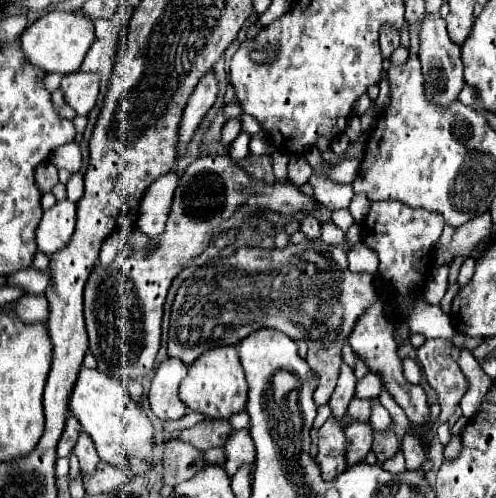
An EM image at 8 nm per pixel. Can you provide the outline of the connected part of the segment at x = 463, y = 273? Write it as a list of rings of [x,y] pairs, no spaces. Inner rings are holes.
[[[467,257],[463,263],[461,263],[461,271],[459,271],[459,285],[467,285],[473,277],[473,257]]]

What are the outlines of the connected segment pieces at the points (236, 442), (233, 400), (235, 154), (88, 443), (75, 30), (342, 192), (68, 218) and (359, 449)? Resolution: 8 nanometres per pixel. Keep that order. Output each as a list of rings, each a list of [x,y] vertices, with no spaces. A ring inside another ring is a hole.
[[[235,429],[235,431],[229,435],[229,439],[227,439],[227,443],[225,443],[223,449],[225,449],[225,455],[227,455],[227,461],[225,461],[223,469],[229,473],[229,477],[235,475],[235,471],[237,471],[239,465],[247,463],[247,457],[245,457],[245,461],[243,461],[243,459],[237,461],[237,455],[256,454],[255,446],[248,429]]]
[[[235,345],[215,347],[203,353],[199,361],[193,361],[189,365],[189,373],[185,381],[181,383],[179,397],[189,409],[205,413],[213,419],[227,419],[229,415],[243,411],[247,403],[247,381],[241,361],[237,357],[237,347]]]
[[[241,131],[241,133],[237,135],[237,139],[229,145],[229,155],[231,155],[231,159],[241,161],[241,159],[249,153],[249,139],[251,139],[251,135],[245,133],[245,131]]]
[[[83,431],[79,433],[79,439],[77,439],[75,447],[73,447],[73,453],[79,459],[83,473],[93,473],[95,471],[95,467],[99,463],[99,455],[97,455],[95,445],[93,445],[93,441],[91,441],[91,437],[87,433],[83,433]]]
[[[51,11],[37,19],[33,25],[29,25],[21,37],[19,37],[19,49],[23,53],[23,59],[31,63],[35,69],[43,73],[59,73],[69,75],[79,71],[81,61],[85,53],[89,51],[91,43],[95,41],[93,23],[87,21],[79,11],[77,13],[65,13],[65,11]]]
[[[312,174],[307,181],[315,189],[315,199],[323,201],[329,209],[345,209],[349,207],[353,199],[353,187],[351,185],[335,185],[331,179],[323,179],[323,175]]]
[[[59,201],[51,209],[43,211],[37,225],[37,249],[45,255],[61,251],[71,239],[75,229],[75,203]]]
[[[351,423],[345,429],[347,439],[347,465],[363,463],[371,451],[371,425],[369,423]]]

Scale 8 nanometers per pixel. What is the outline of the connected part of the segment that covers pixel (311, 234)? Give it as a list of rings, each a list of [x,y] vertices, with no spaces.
[[[303,217],[301,219],[301,231],[309,241],[315,241],[321,237],[321,223],[315,217]]]

